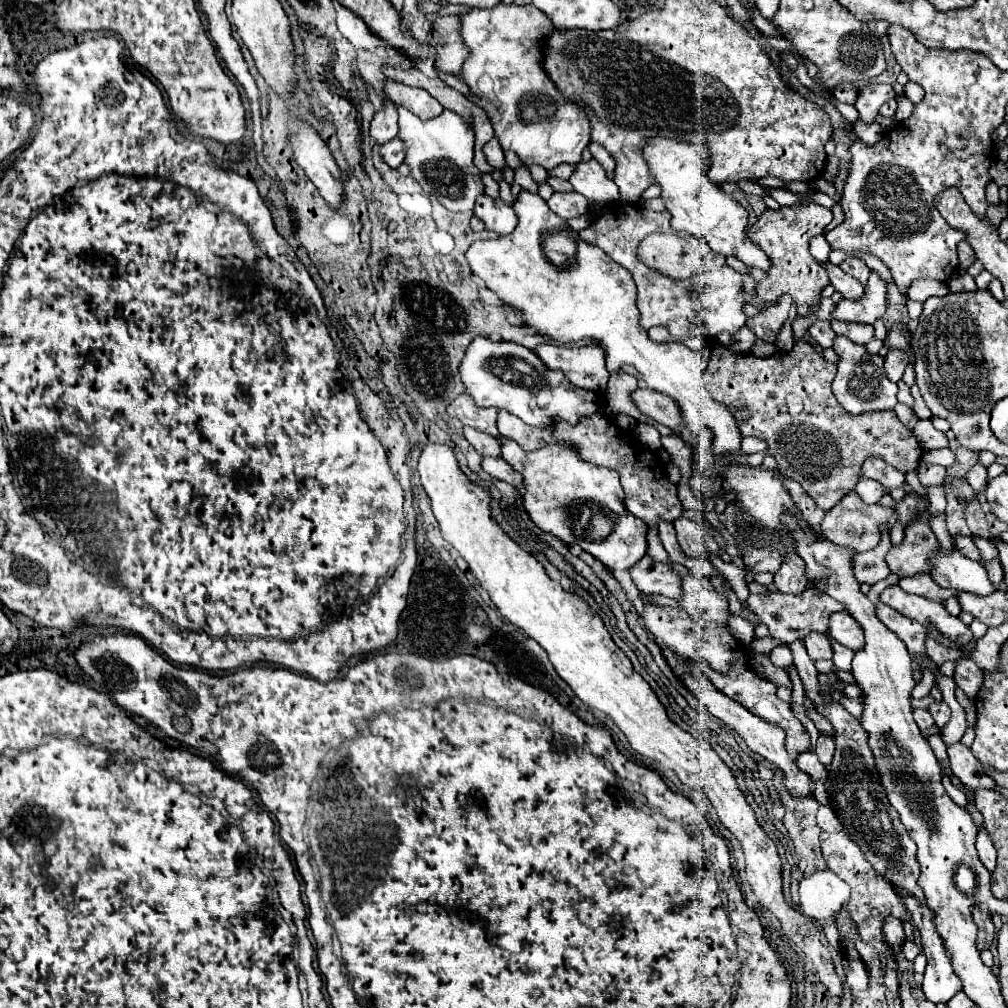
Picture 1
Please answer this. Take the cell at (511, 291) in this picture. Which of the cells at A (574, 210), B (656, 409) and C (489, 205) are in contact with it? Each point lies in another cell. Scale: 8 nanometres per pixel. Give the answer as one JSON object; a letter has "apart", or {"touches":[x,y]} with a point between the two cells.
{"A":{"touches":[552,210]},"B":{"touches":[670,397]},"C":{"touches":[516,224]}}

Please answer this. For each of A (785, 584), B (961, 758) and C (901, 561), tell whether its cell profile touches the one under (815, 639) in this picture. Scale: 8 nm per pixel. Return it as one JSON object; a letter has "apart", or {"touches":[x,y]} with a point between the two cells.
{"A":"apart","B":"apart","C":"apart"}

